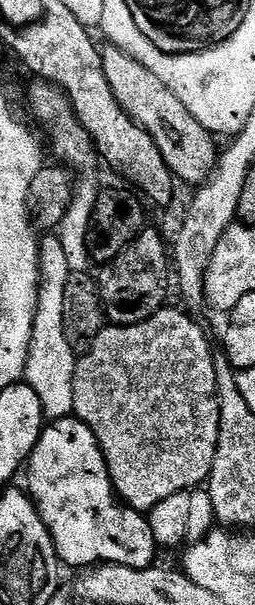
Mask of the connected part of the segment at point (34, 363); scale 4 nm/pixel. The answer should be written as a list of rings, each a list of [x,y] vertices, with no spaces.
[[[44,234],[40,242],[40,289],[38,306],[34,314],[34,326],[30,338],[28,361],[24,371],[24,380],[38,394],[42,402],[45,421],[61,420],[63,416],[73,415],[74,406],[74,370],[78,353],[70,346],[64,329],[62,298],[66,295],[66,278],[70,278],[70,262],[62,247],[59,235]]]

